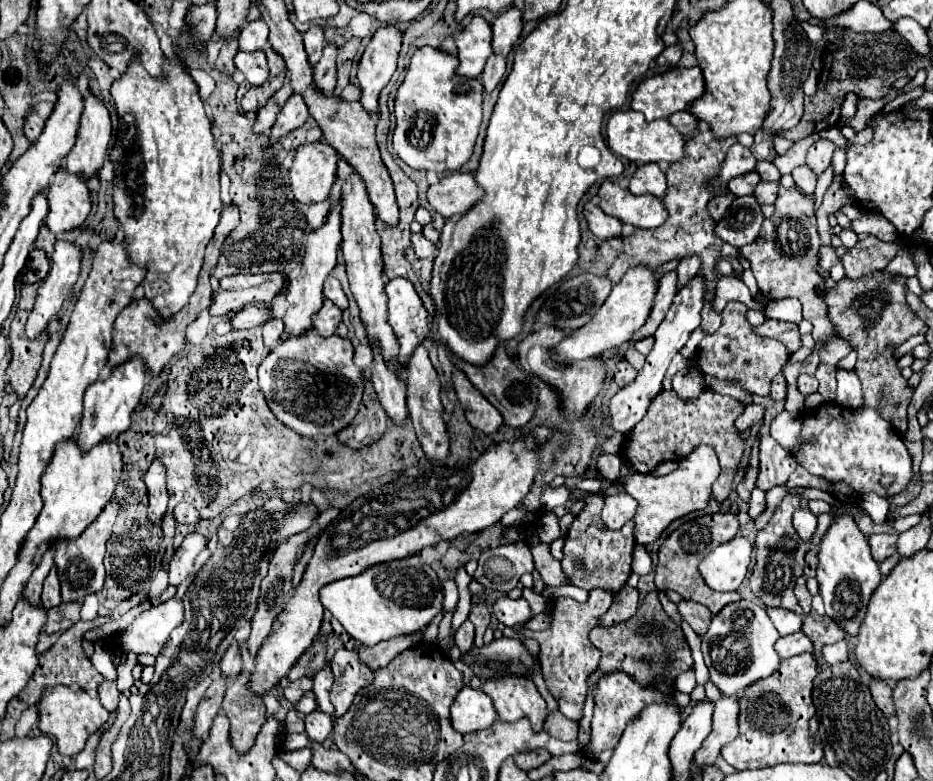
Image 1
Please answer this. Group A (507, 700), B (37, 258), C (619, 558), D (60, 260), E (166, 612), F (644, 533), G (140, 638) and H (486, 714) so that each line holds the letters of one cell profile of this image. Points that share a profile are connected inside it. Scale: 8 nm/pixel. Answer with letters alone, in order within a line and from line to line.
A
B
C
D
E G
F
H

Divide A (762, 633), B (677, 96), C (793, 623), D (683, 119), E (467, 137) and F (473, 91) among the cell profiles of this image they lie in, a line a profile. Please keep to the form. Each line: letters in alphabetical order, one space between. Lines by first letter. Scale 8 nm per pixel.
A
B
C
D
E F

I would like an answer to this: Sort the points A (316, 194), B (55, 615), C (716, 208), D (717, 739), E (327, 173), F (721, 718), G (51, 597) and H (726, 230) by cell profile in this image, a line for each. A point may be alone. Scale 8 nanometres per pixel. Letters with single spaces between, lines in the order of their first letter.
A E
B
C
D F
G
H

